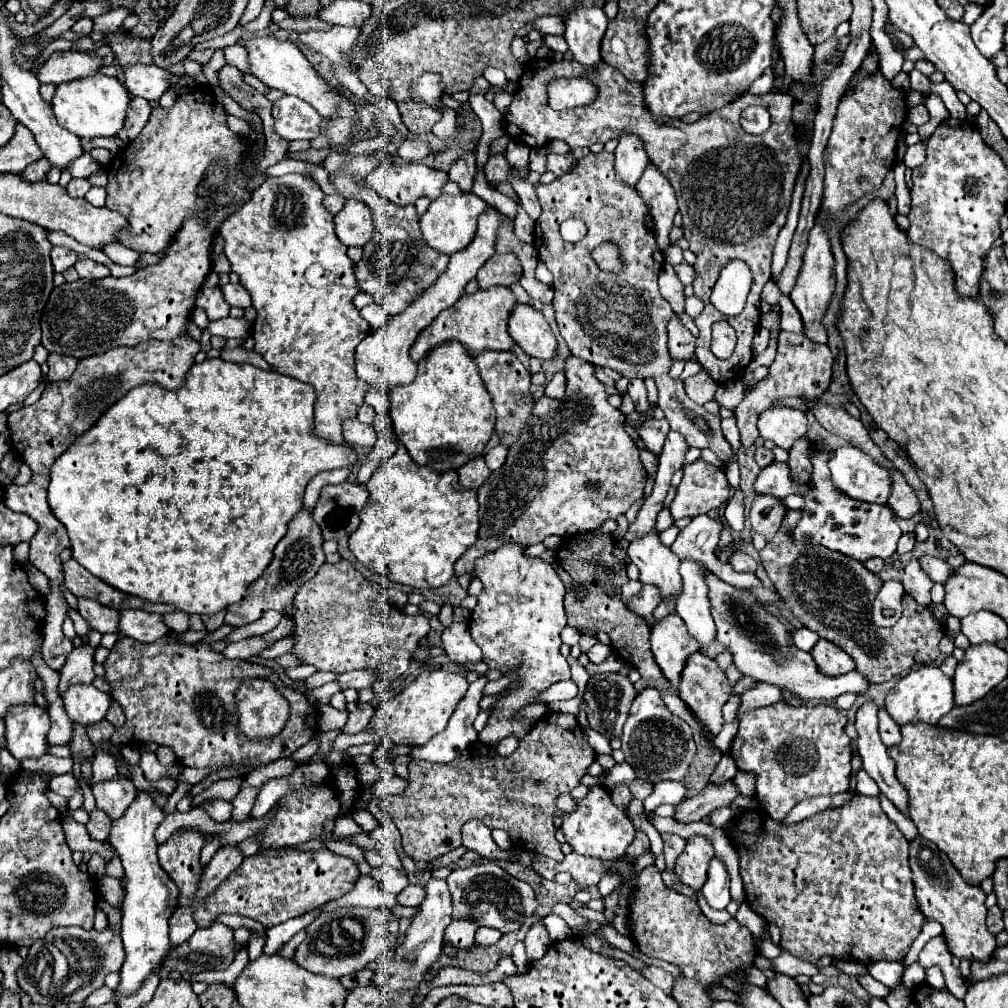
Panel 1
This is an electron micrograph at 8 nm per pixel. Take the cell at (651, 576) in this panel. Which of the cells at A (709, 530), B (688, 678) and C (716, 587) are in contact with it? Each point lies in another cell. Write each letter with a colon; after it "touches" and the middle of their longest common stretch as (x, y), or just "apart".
A: touches (675, 554)
B: apart
C: apart

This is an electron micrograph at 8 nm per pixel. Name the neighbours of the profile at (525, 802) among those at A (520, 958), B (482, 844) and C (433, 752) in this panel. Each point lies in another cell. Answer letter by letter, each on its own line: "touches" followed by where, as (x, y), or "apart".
A: apart
B: touches (471, 820)
C: touches (441, 762)

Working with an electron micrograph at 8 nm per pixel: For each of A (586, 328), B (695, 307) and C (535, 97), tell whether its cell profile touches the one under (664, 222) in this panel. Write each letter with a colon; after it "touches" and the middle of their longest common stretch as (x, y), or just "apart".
A: touches (642, 199)
B: apart
C: touches (668, 182)

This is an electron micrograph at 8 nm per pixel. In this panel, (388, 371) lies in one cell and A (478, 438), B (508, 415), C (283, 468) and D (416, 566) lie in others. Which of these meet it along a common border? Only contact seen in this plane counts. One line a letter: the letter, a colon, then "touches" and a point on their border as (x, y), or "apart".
A: touches (409, 382)
B: apart
C: apart
D: apart

